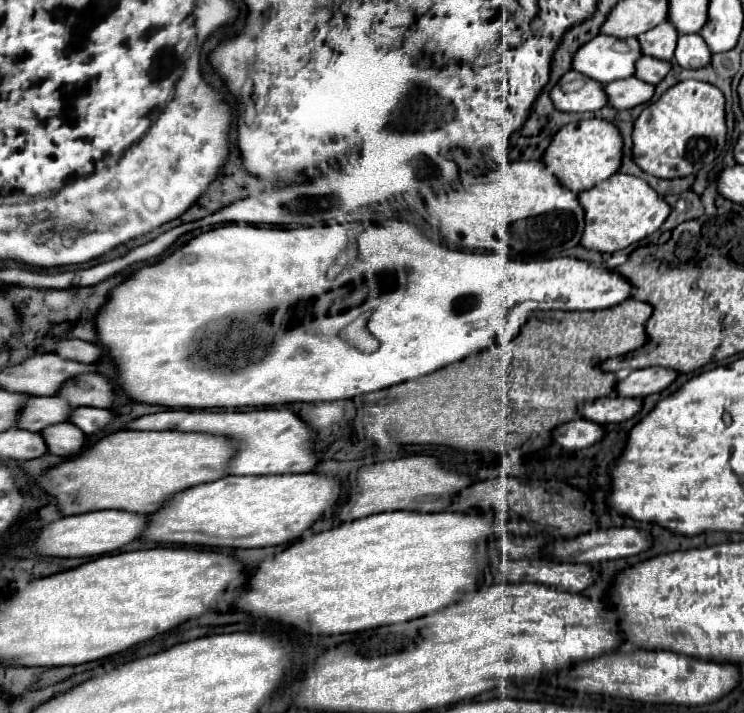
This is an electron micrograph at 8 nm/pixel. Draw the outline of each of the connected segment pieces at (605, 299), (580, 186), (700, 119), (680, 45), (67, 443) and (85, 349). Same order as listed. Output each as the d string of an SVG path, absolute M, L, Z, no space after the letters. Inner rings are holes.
M383 221L383 223L343 223L343 225L319 225L319 227L299 227L299 229L267 229L267 227L253 227L253 225L225 225L225 227L217 227L211 229L207 233L197 235L195 239L191 239L187 245L183 245L181 249L177 249L175 253L171 253L169 257L165 257L163 261L155 263L155 265L147 265L143 269L139 269L137 273L133 273L127 281L123 281L117 289L113 289L109 301L101 307L99 315L97 315L97 333L99 333L99 341L101 345L105 345L117 365L119 371L119 385L121 389L135 401L141 403L151 403L151 405L165 405L165 407L189 407L189 409L239 409L239 407L267 407L267 405L283 405L283 403L293 403L293 401L337 401L337 399L353 399L355 395L365 395L371 391L379 391L409 379L417 379L423 375L429 375L441 367L453 365L461 359L467 359L469 355L481 353L483 349L491 347L491 343L497 343L501 333L509 327L509 311L513 307L519 309L521 319L527 321L527 315L531 311L549 311L549 309L609 309L615 307L619 303L623 303L625 299L631 299L635 293L635 287L623 279L623 275L619 275L611 265L603 263L589 263L589 261L581 261L575 257L557 257L557 259L545 259L545 261L511 261L511 259L501 259L493 253L485 253L485 255L477 255L477 253L463 253L463 251L453 251L447 249L445 245L433 241L431 237L427 237L419 227L407 223L407 221ZM345 253L355 253L353 259L345 261L345 265L341 267L341 271L329 279L329 269L339 261L341 255ZM383 271L393 271L397 275L397 289L395 291L385 291L385 295L377 295L375 299L363 299L361 303L355 303L351 307L343 307L339 313L333 315L325 315L325 317L307 317L303 315L305 305L313 303L319 295L329 293L333 289L341 289L343 283L355 283L361 281L367 275L377 275ZM287 307L287 309L295 309L295 313L299 315L299 321L293 325L281 325L281 329L275 331L275 337L271 341L271 345L267 347L265 355L255 361L245 365L243 369L233 369L233 371L211 371L209 367L203 367L201 361L203 357L199 355L199 339L205 331L207 325L211 325L211 321L221 321L221 319L229 319L229 321L239 321L245 313L251 313L259 319L271 321L275 311ZM367 313L367 331L379 341L379 349L375 353L359 353L357 349L349 349L349 345L343 343L343 339L339 339L339 331L355 321L357 317Z
M585 119L579 123L565 125L553 137L543 161L553 169L553 173L561 179L565 187L581 193L619 173L623 163L623 147L625 141L615 123L605 119Z
M681 81L671 87L657 103L649 105L635 121L633 131L635 163L663 179L697 175L701 169L711 167L727 147L727 121L725 121L725 95L719 87L703 81Z
M699 33L681 35L681 39L677 41L675 59L677 59L677 65L681 65L683 69L699 69L699 67L707 67L711 63L713 53Z
M59 423L57 427L45 429L41 435L45 435L49 453L65 457L65 459L77 457L79 453L83 453L83 449L87 445L85 433L73 423L63 423L63 425Z
M65 339L65 341L57 343L55 353L65 359L79 361L79 363L97 363L101 359L103 351L97 343L89 343L89 341L81 341L81 339Z

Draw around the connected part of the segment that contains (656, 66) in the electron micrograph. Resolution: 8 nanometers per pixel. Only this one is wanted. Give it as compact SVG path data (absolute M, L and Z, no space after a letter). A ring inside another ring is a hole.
M643 57L641 63L637 63L637 75L639 79L645 79L647 83L659 83L667 77L667 73L673 69L671 61L661 61L655 57Z

